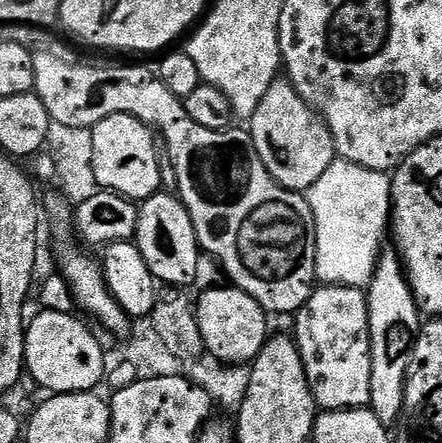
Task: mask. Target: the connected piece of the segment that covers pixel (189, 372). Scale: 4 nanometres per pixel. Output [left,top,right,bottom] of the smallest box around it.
[125,323,252,412]

